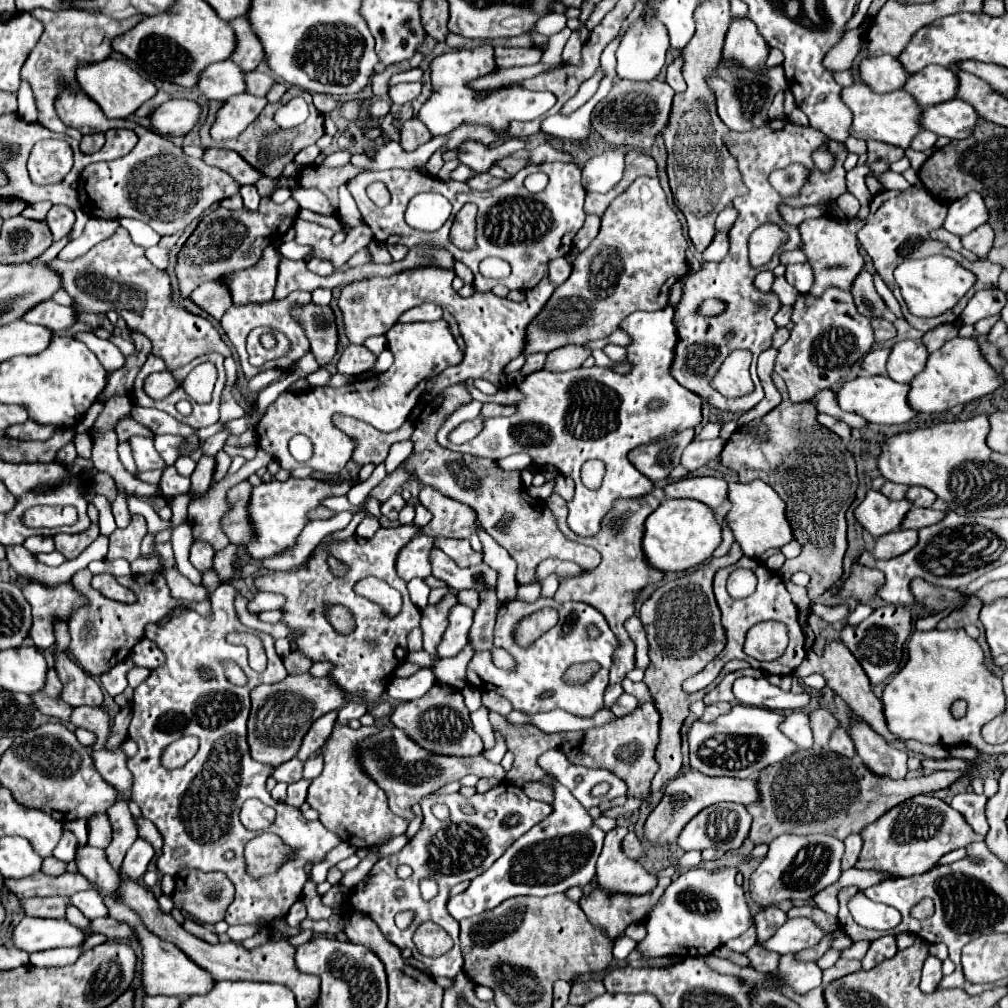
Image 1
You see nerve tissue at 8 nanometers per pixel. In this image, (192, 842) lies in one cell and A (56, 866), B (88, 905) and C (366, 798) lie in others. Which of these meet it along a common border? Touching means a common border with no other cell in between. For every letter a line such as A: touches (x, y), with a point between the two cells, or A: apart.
A: apart
B: apart
C: touches (329, 830)

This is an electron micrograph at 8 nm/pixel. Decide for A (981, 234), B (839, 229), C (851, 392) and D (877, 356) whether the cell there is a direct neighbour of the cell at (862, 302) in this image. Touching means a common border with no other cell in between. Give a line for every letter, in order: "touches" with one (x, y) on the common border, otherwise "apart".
A: apart
B: touches (854, 279)
C: apart
D: apart

